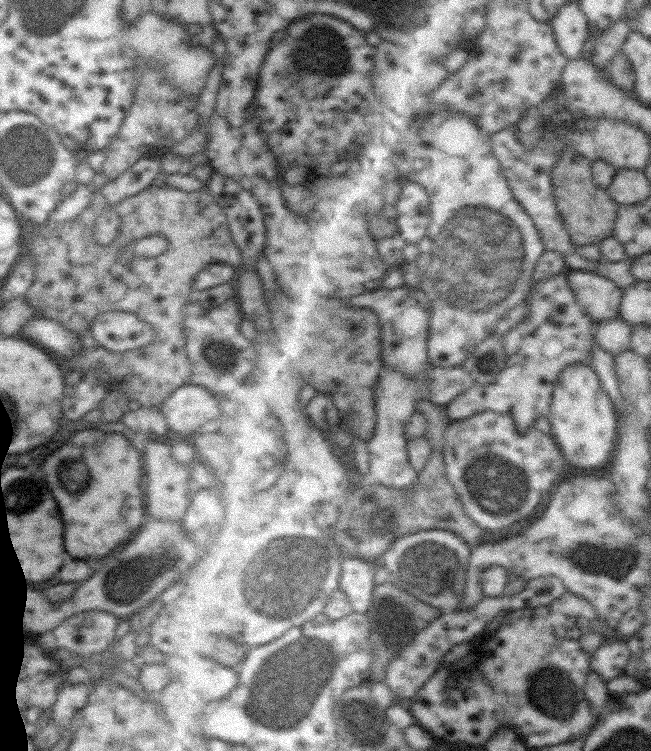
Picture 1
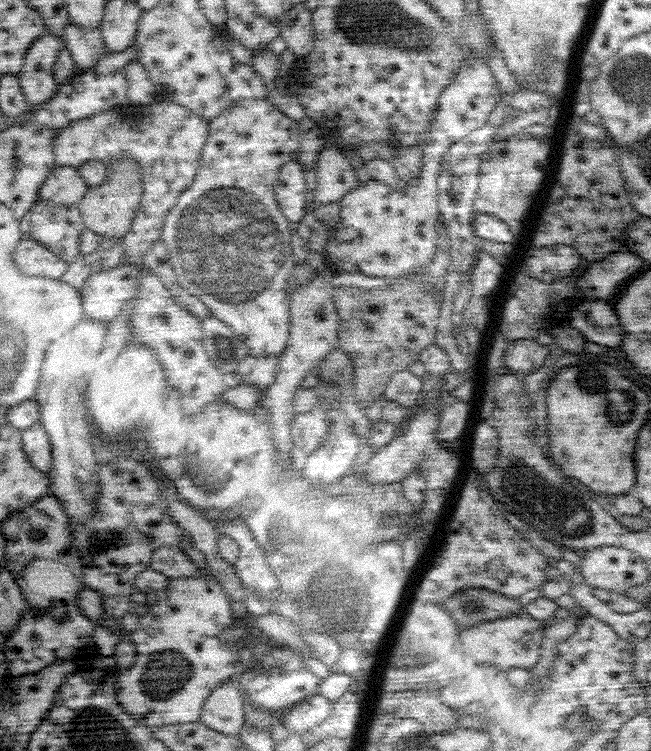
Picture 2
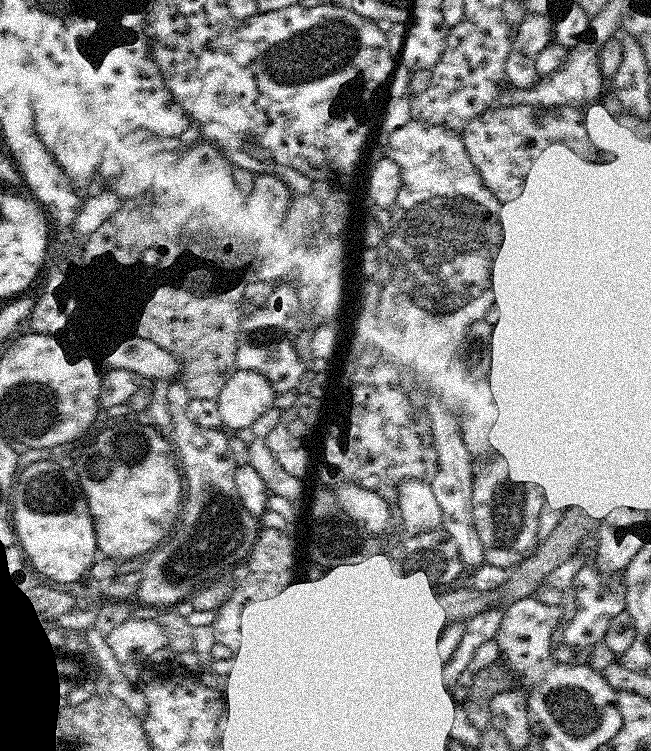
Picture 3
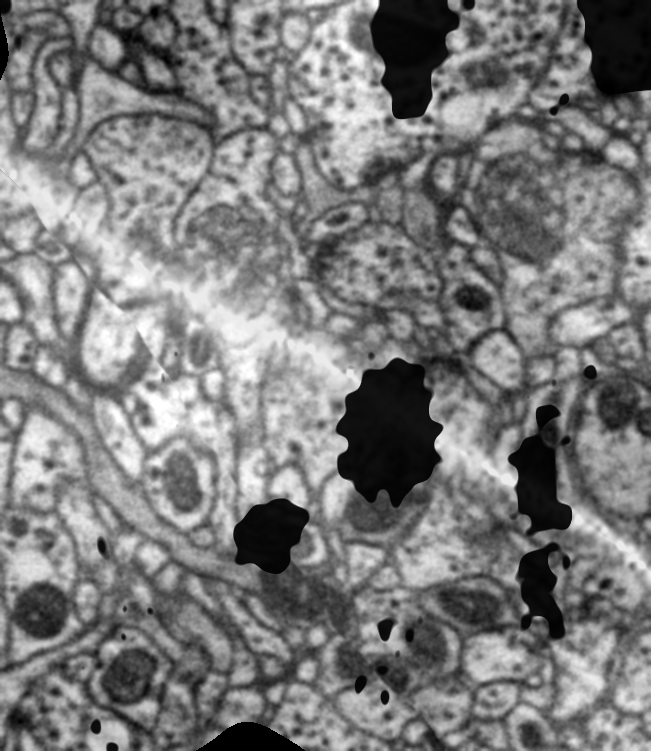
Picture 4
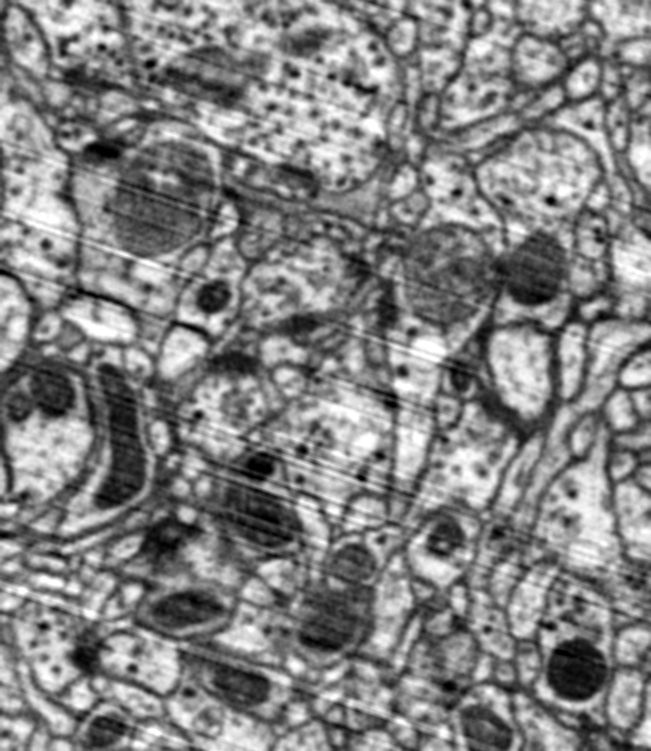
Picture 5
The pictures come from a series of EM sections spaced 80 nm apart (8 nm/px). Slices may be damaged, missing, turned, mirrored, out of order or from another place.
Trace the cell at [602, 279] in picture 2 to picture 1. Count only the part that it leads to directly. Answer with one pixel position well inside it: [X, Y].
[51, 334]

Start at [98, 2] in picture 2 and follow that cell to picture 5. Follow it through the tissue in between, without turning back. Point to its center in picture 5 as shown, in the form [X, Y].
[582, 80]

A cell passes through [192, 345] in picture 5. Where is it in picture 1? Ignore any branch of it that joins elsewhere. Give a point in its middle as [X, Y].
[189, 407]

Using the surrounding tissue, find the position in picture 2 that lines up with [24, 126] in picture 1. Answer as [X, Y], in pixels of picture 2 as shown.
[634, 52]

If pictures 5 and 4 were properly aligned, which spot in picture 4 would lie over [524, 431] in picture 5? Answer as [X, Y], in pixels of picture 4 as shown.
[109, 378]

